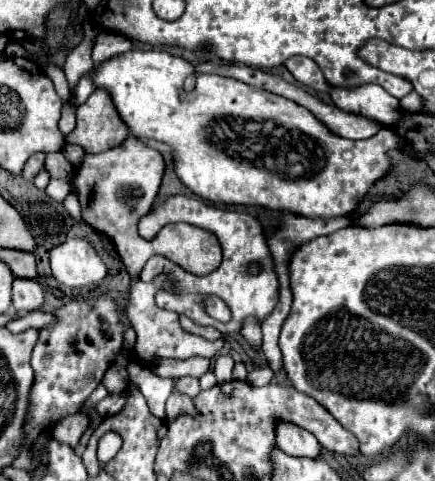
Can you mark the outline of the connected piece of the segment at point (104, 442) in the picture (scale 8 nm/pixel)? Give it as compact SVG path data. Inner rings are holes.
M105 433L99 439L99 461L101 461L101 465L105 465L117 451L119 451L119 435L117 433Z

